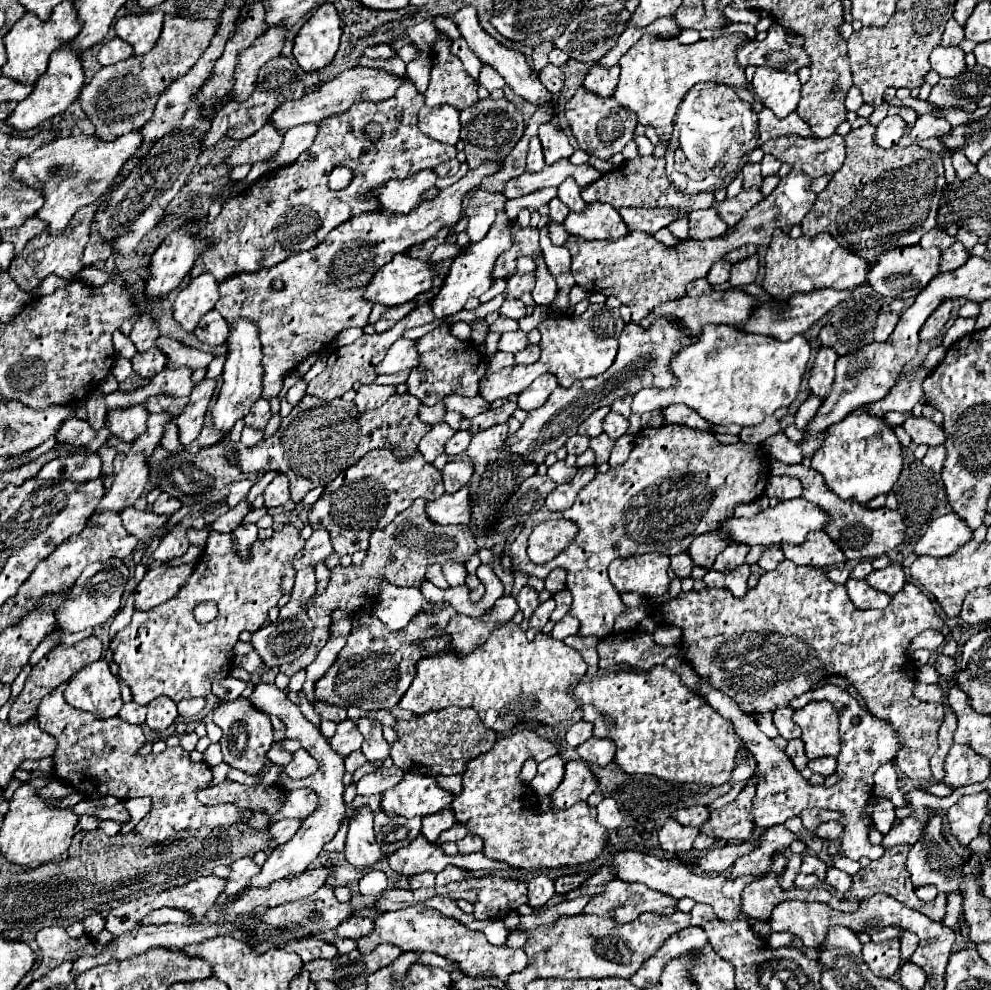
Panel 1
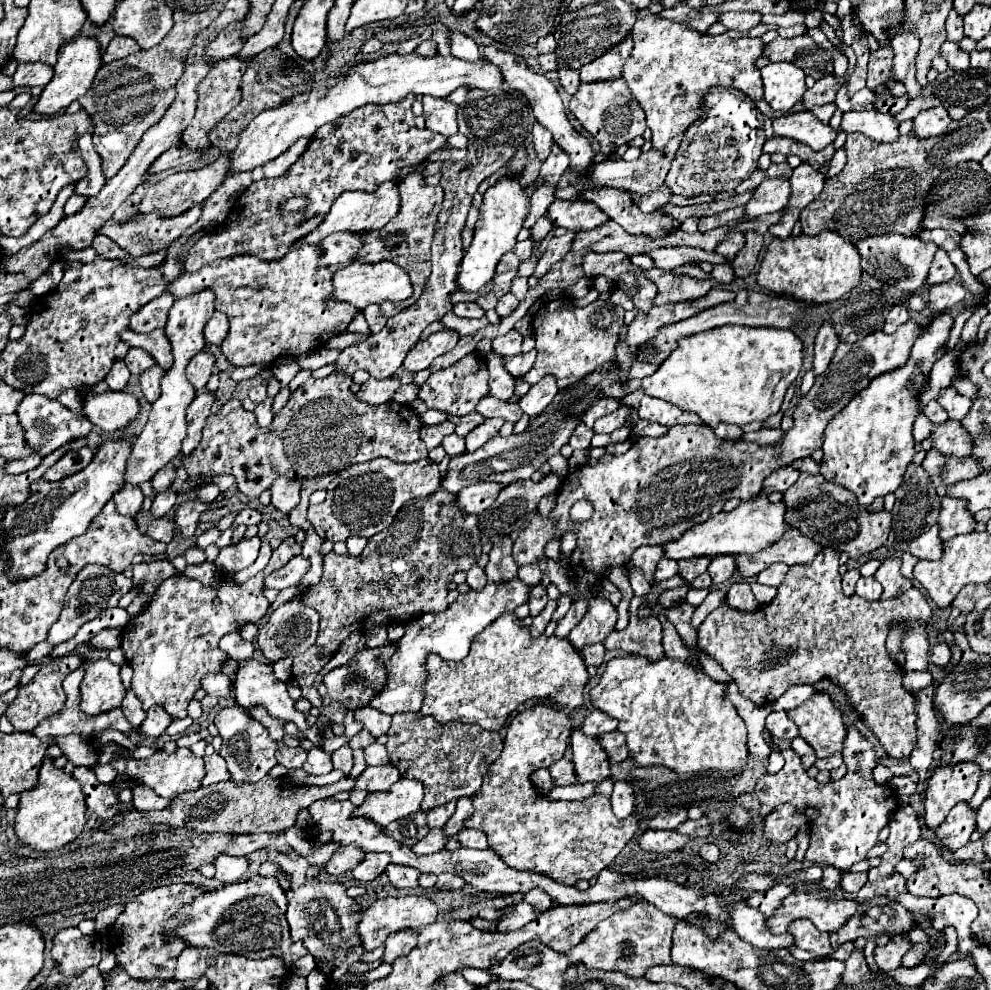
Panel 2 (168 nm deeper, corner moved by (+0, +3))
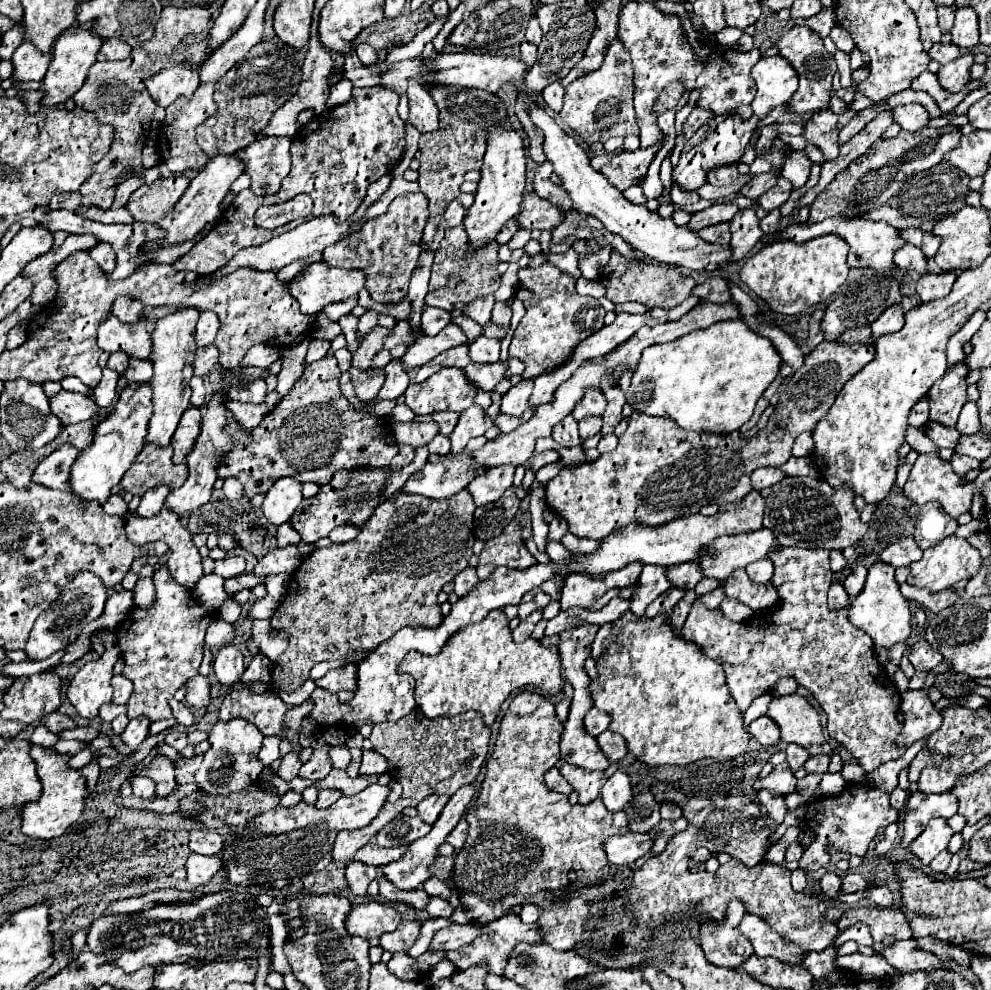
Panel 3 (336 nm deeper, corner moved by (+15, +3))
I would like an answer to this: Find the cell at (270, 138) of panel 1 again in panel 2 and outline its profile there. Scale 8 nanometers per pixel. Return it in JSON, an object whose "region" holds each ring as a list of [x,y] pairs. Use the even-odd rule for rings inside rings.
{"region":[[[221,154],[213,164],[207,164],[205,168],[187,170],[187,172],[173,172],[173,174],[161,178],[159,182],[149,186],[147,194],[139,202],[139,212],[141,214],[155,212],[161,218],[173,218],[173,216],[187,212],[195,204],[201,204],[207,196],[211,196],[217,190],[219,182],[223,182],[223,178],[227,176],[227,166],[229,166],[227,160],[229,160],[229,154]]]}

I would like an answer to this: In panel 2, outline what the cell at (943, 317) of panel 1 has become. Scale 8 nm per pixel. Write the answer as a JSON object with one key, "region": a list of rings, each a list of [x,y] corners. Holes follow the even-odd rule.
{"region":[[[951,280],[945,284],[933,284],[929,288],[929,310],[933,314],[941,314],[951,306],[955,306],[957,302],[965,300],[965,294],[967,294],[965,286],[957,280]]]}

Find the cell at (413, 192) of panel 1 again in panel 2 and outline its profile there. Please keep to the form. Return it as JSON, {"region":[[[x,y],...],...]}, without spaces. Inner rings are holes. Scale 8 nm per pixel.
{"region":[[[383,182],[383,186],[379,186],[375,192],[367,194],[367,192],[343,192],[331,206],[329,214],[325,216],[325,220],[307,236],[303,236],[299,242],[301,244],[317,244],[323,238],[327,238],[329,234],[335,232],[371,232],[371,230],[381,230],[391,218],[395,218],[395,214],[399,212],[399,184],[397,182]]]}

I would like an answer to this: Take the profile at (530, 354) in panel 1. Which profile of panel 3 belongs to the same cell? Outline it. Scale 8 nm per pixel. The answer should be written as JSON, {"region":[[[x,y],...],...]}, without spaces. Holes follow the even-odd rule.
{"region":[[[494,362],[494,364],[468,364],[466,374],[472,382],[478,384],[482,390],[494,390],[494,386],[506,378],[508,364],[506,362]]]}

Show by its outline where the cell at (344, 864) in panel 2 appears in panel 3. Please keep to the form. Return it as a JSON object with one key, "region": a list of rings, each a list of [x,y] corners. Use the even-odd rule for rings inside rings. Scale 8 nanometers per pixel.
{"region":[[[414,708],[410,714],[396,722],[376,724],[370,742],[374,744],[374,750],[388,760],[388,766],[394,766],[390,776],[402,782],[404,792],[396,804],[386,804],[380,812],[380,818],[372,820],[364,830],[342,830],[334,842],[332,862],[350,862],[354,854],[384,826],[384,822],[398,816],[406,806],[418,806],[430,794],[452,796],[462,786],[472,784],[480,774],[482,764],[486,762],[488,740],[490,730],[484,726],[480,714],[474,712],[464,712],[456,718],[430,720],[420,714],[420,708]]]}

